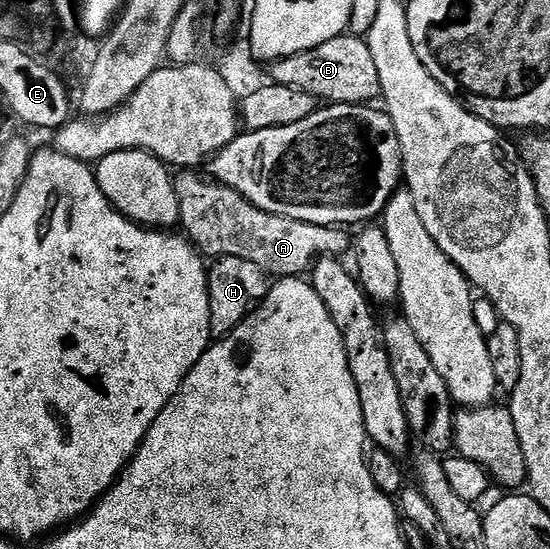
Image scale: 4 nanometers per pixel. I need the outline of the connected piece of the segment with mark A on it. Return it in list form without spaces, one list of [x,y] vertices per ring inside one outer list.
[[[183,171],[174,178],[179,225],[204,258],[249,259],[272,278],[282,279],[303,277],[320,257],[339,257],[352,248],[353,237],[346,228],[314,225],[261,211],[235,189],[204,177],[199,171]]]

